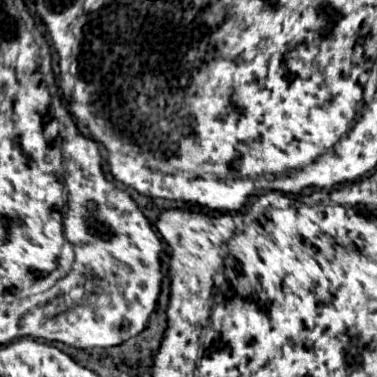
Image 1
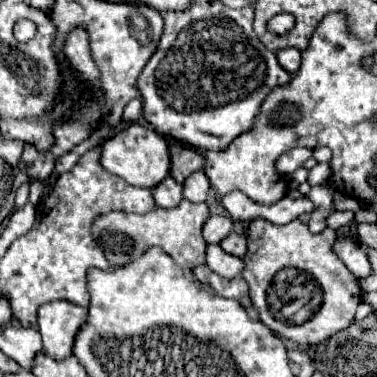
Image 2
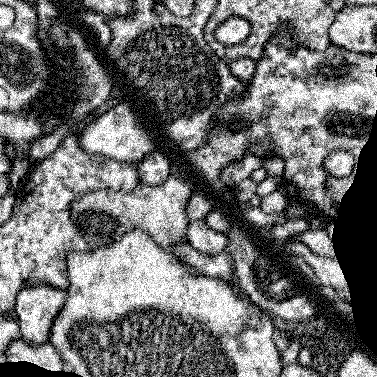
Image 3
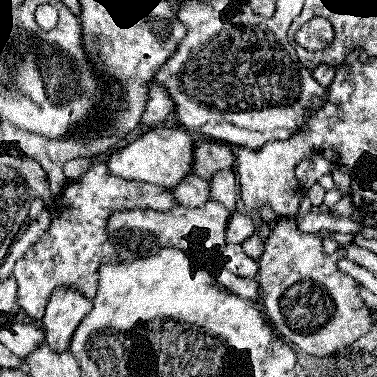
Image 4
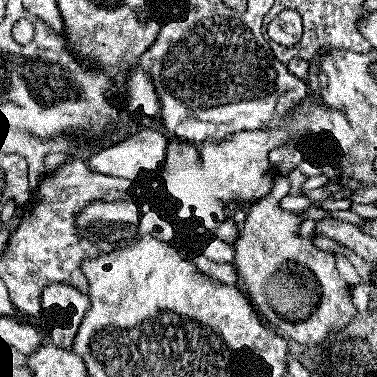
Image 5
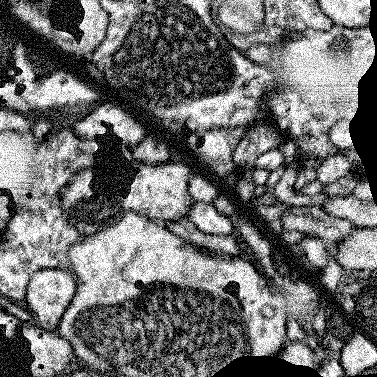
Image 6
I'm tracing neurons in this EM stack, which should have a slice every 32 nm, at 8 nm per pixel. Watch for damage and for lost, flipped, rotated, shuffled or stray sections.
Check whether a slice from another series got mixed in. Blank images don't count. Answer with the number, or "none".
1

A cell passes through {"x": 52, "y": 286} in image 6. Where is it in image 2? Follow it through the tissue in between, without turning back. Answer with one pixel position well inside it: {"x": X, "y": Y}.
{"x": 58, "y": 321}

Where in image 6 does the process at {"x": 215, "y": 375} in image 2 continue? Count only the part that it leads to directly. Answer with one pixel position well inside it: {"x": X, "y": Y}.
{"x": 131, "y": 272}

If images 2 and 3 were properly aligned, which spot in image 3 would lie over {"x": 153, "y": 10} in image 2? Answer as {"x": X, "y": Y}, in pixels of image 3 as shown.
{"x": 102, "y": 21}

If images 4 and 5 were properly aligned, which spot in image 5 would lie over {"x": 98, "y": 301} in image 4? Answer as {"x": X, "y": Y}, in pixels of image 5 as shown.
{"x": 95, "y": 300}

